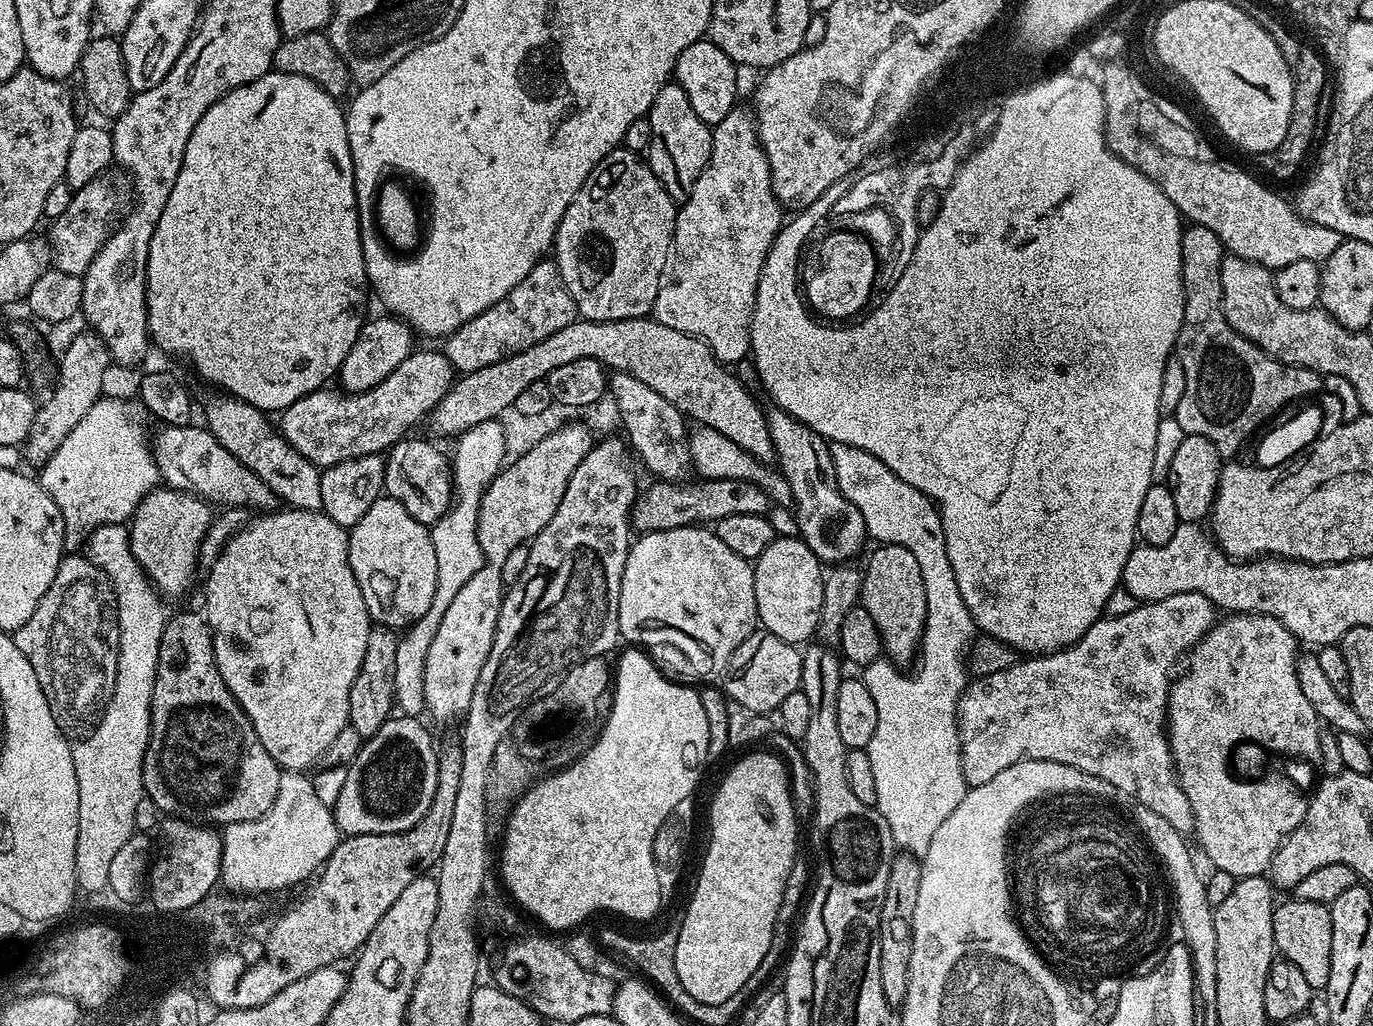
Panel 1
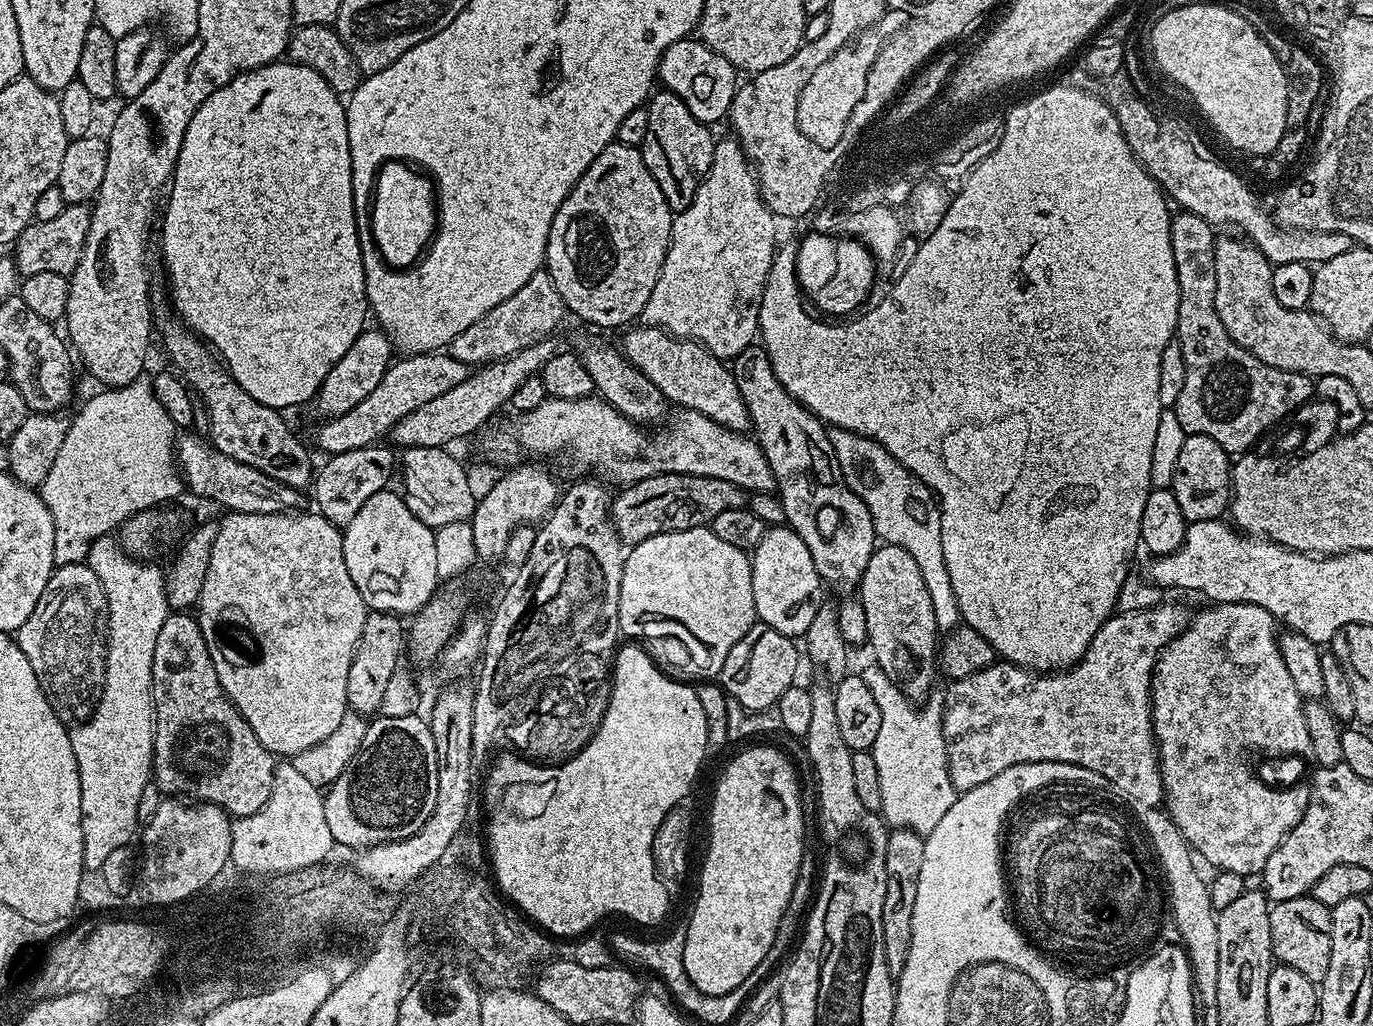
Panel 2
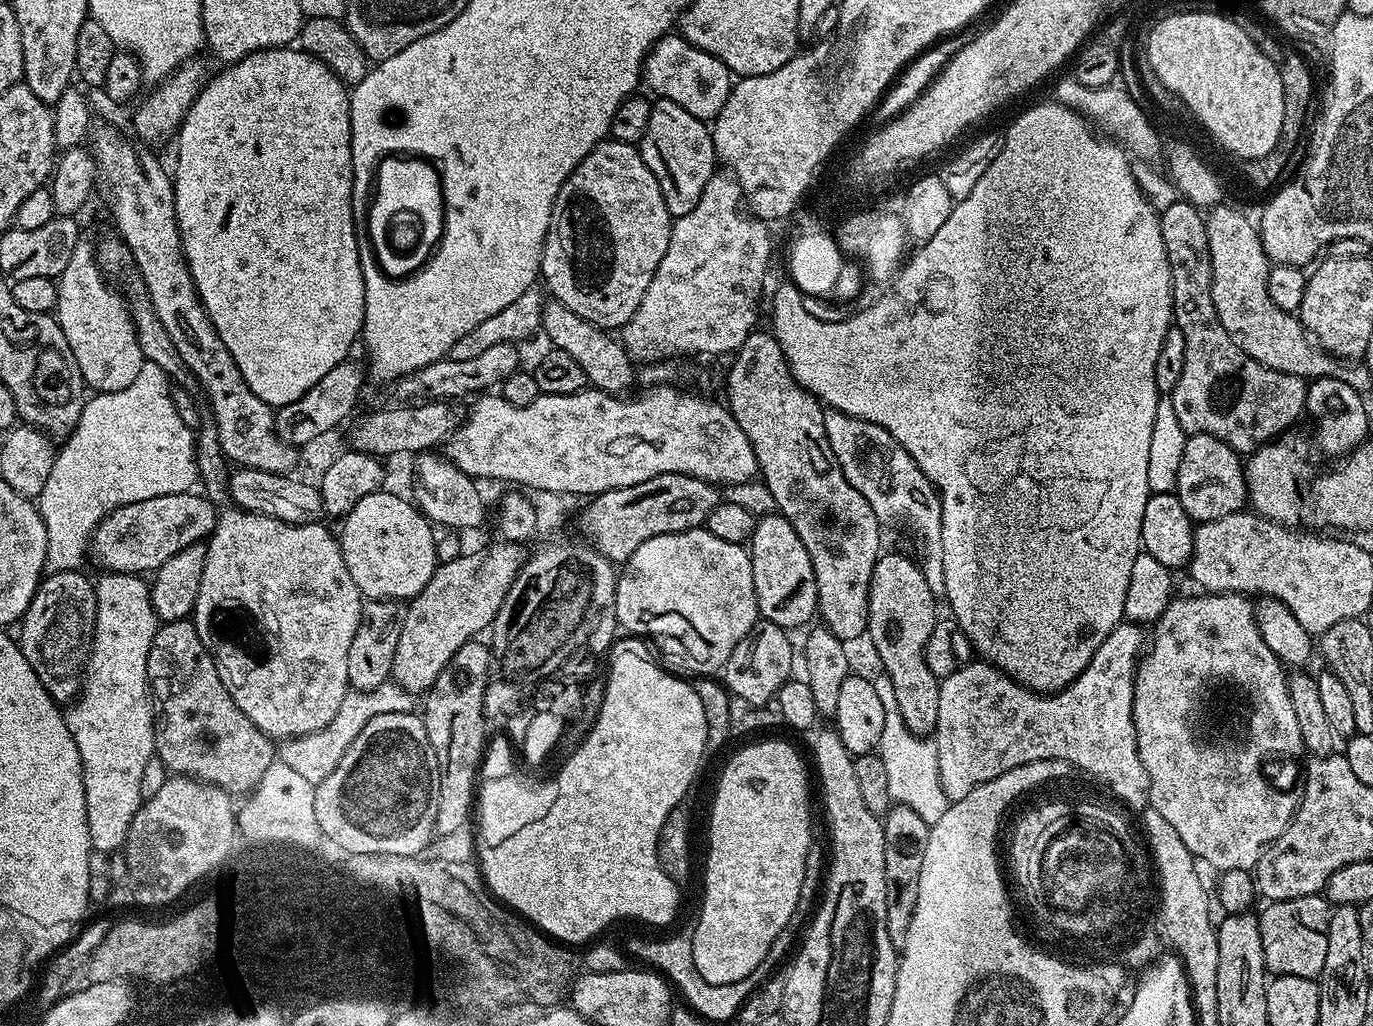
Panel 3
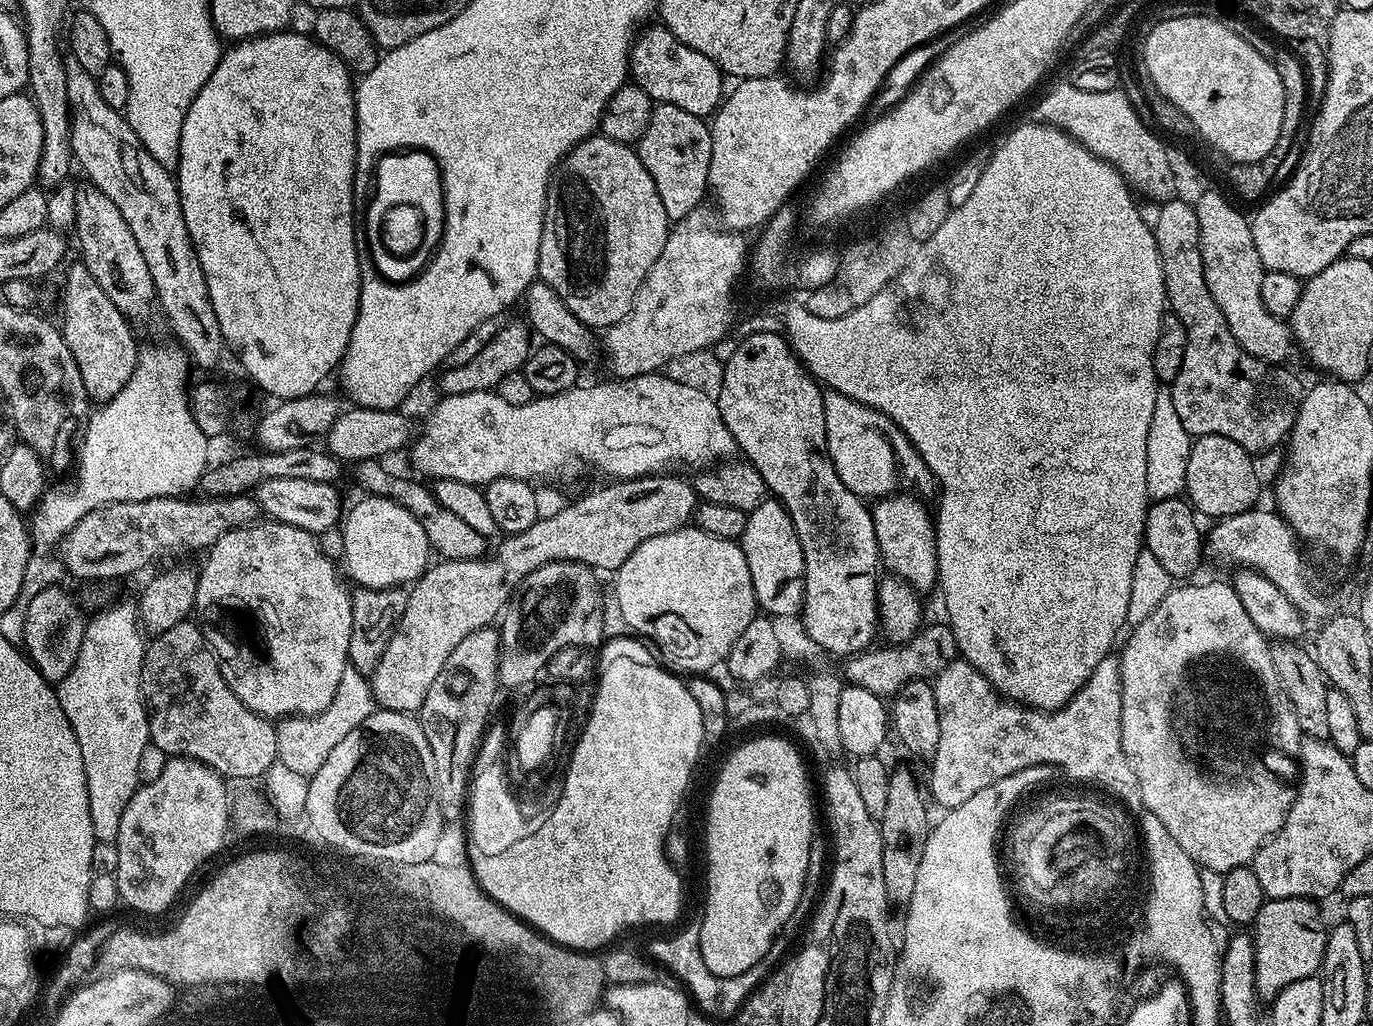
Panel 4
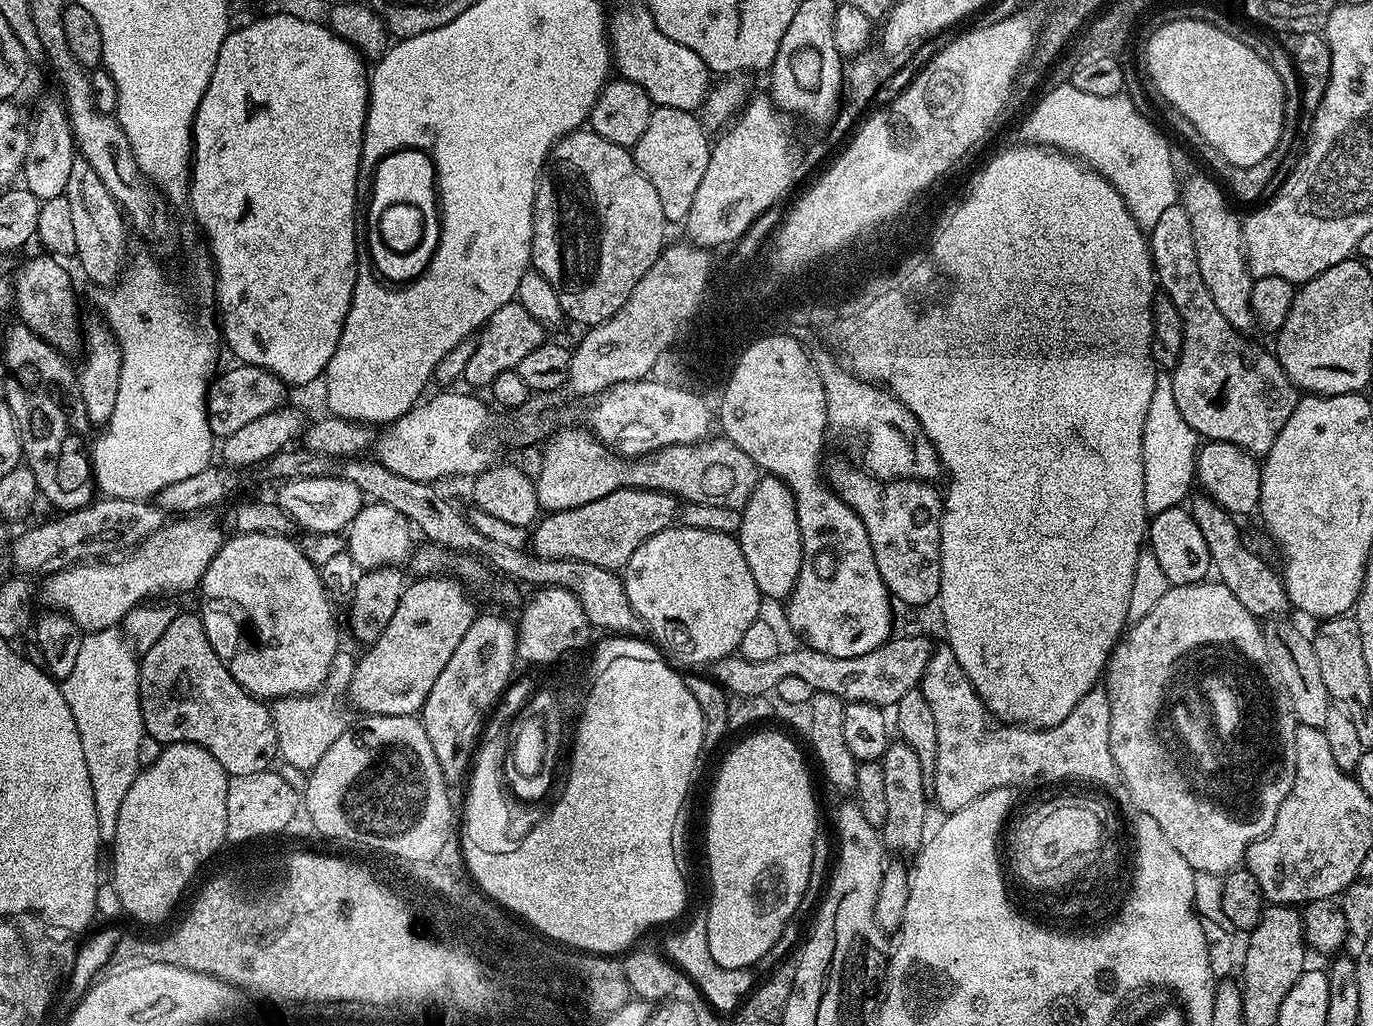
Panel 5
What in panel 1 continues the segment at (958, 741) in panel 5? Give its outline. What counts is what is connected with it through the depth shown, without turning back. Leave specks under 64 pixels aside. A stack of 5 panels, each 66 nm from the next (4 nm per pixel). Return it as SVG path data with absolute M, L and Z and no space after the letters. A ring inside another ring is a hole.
M1197 592L1140 602L1120 617L1105 615L1096 620L1078 642L1060 652L1020 658L1006 670L998 670L998 674L975 677L960 696L956 711L966 782L969 786L982 786L982 782L1002 774L1006 766L1026 759L1062 762L1062 766L1074 766L1074 770L1094 774L1094 778L1117 787L1129 801L1140 803L1170 822L1176 832L1191 833L1196 827L1194 810L1190 810L1190 800L1176 780L1176 763L1168 745L1168 691L1180 655L1182 660L1185 653L1195 648L1217 619L1216 605Z

